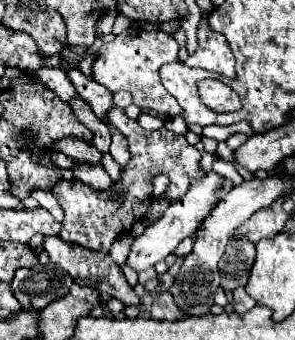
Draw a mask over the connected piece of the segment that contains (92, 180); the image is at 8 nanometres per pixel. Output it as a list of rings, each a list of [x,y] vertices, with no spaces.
[[[78,162],[72,172],[74,172],[74,176],[78,180],[82,180],[84,184],[88,184],[88,186],[92,186],[96,190],[104,190],[104,188],[110,188],[114,184],[114,180],[108,176],[104,166],[100,166],[100,164]]]

